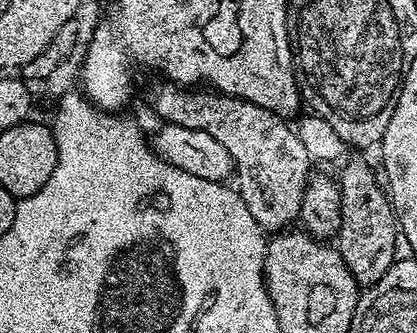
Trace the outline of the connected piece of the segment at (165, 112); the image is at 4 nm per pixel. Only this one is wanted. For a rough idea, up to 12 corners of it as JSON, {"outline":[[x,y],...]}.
{"outline":[[163,79],[159,120],[230,151],[268,235],[300,216],[314,162],[297,130],[241,97]]}

